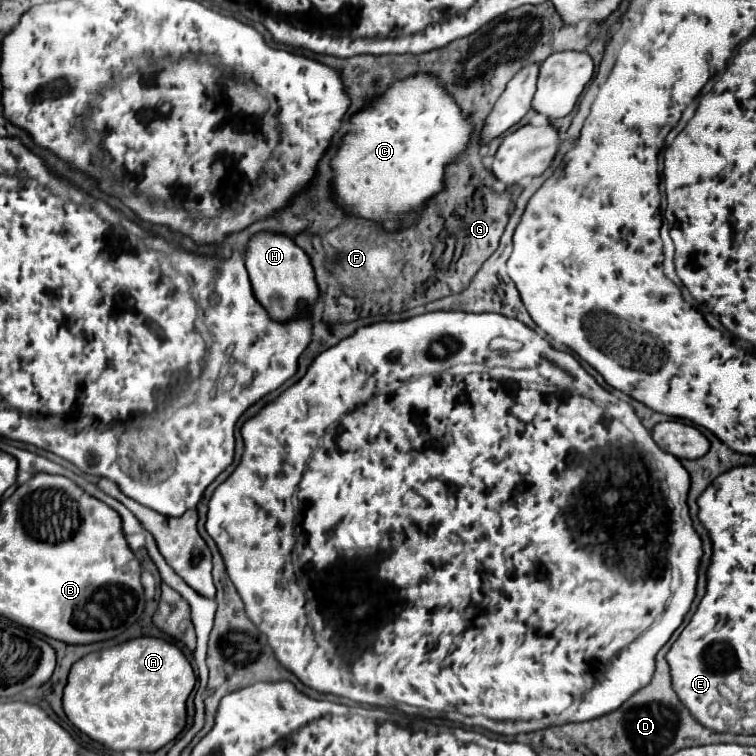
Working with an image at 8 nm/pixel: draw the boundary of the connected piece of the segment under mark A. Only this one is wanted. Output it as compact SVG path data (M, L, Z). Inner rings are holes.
M132 638L122 644L90 652L80 658L68 674L68 682L62 696L62 708L68 720L92 740L104 744L110 750L138 750L156 752L172 742L186 726L186 700L194 690L196 676L184 656L184 652L162 638Z

